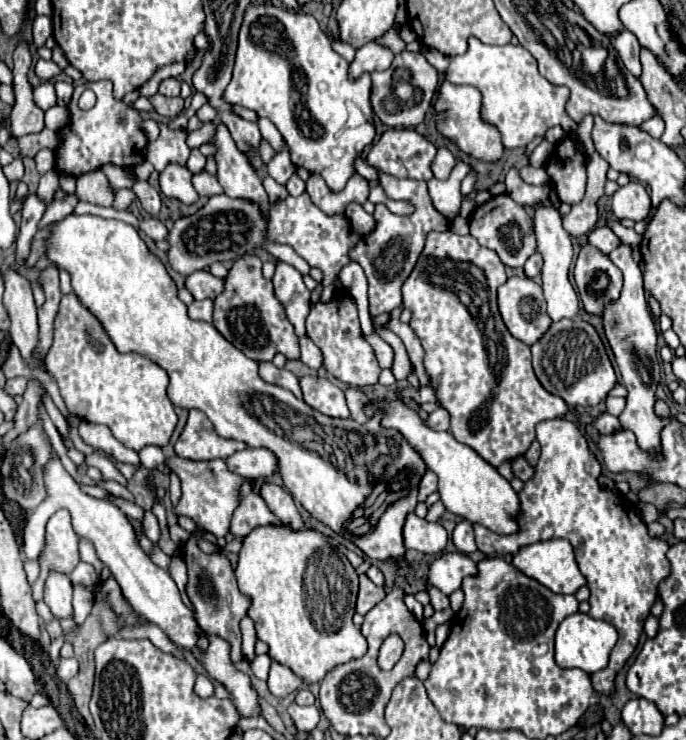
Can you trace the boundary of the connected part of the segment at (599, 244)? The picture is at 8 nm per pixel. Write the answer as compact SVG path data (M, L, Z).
M598 226L588 234L588 244L596 246L602 254L608 256L614 248L620 246L620 238L608 226Z

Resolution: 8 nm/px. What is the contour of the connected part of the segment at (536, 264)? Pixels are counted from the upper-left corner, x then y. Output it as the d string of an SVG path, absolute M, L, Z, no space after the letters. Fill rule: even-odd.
M536 252L536 254L532 254L532 256L526 260L526 264L524 264L524 274L526 274L528 278L534 278L534 276L540 274L540 268L542 268L542 256Z

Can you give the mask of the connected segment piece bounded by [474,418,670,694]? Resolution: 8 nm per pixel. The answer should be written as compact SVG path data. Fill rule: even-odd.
M564 418L540 422L536 426L536 440L542 446L542 454L534 476L518 492L518 532L500 536L474 524L476 546L486 556L514 556L522 546L540 540L566 538L572 544L580 572L586 576L590 588L588 614L610 622L620 634L610 654L610 666L592 678L594 690L610 694L616 672L632 656L644 628L644 618L650 616L650 608L658 600L658 584L670 574L666 558L670 546L662 538L648 534L638 508L624 494L610 492L598 484L602 466L572 422Z

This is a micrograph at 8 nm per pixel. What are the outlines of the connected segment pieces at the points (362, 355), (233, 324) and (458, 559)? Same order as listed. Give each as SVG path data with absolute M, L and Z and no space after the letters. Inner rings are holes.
M336 294L328 304L314 304L310 318L306 320L308 338L320 348L324 360L322 366L334 374L338 380L350 384L352 388L372 386L378 382L380 366L374 356L372 346L362 338L356 302L348 294Z
M246 254L230 268L226 288L214 300L214 326L228 342L256 362L268 362L276 354L284 354L290 360L300 358L298 336L290 322L286 322L282 304L274 298L274 286L262 276L262 262L256 256Z
M454 552L454 554L442 554L438 560L432 562L428 580L432 586L450 596L454 590L462 586L462 580L466 576L476 576L476 574L478 574L476 562L470 560L466 554Z

